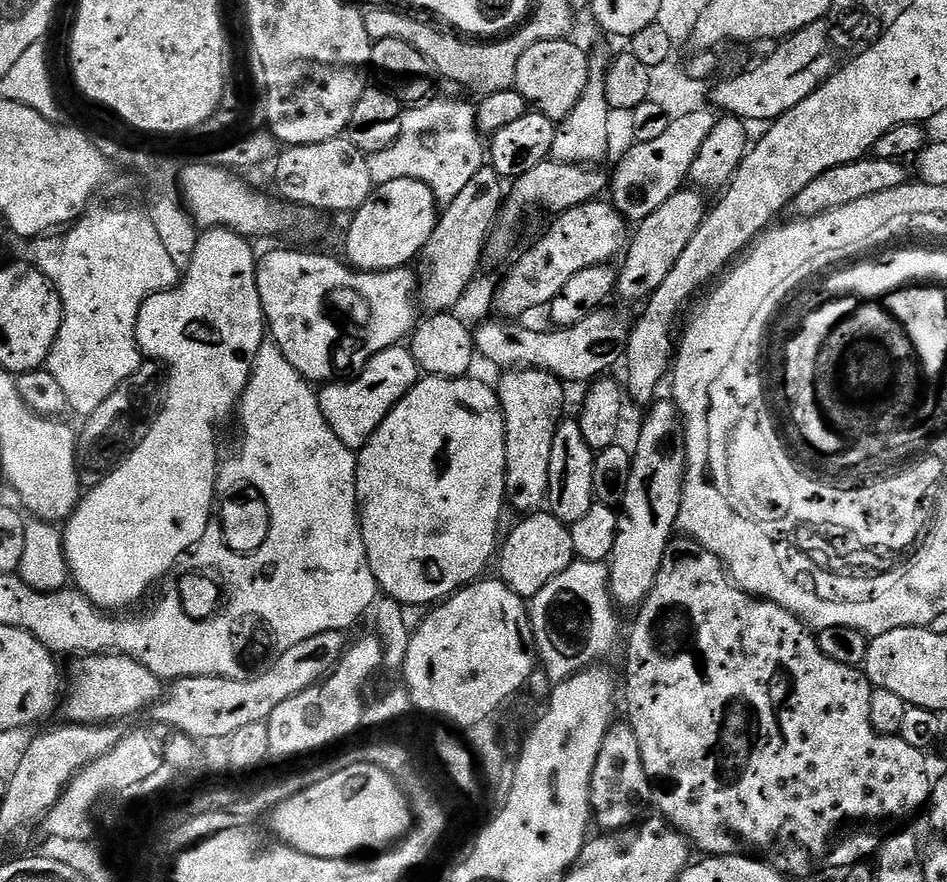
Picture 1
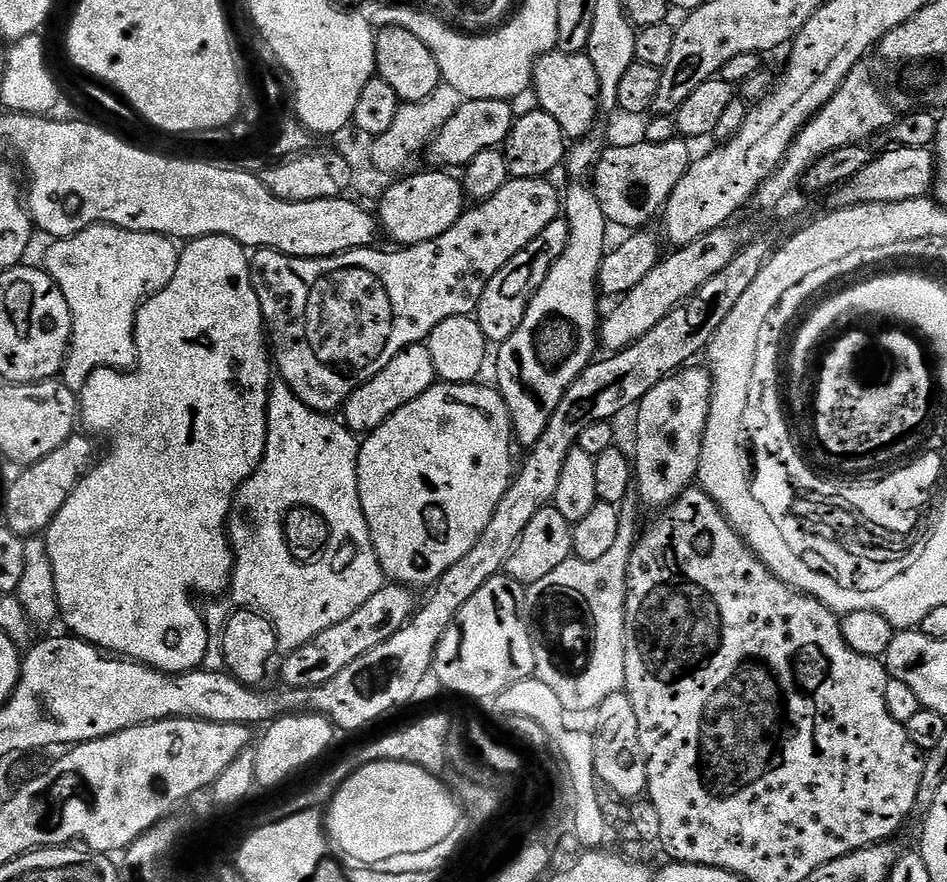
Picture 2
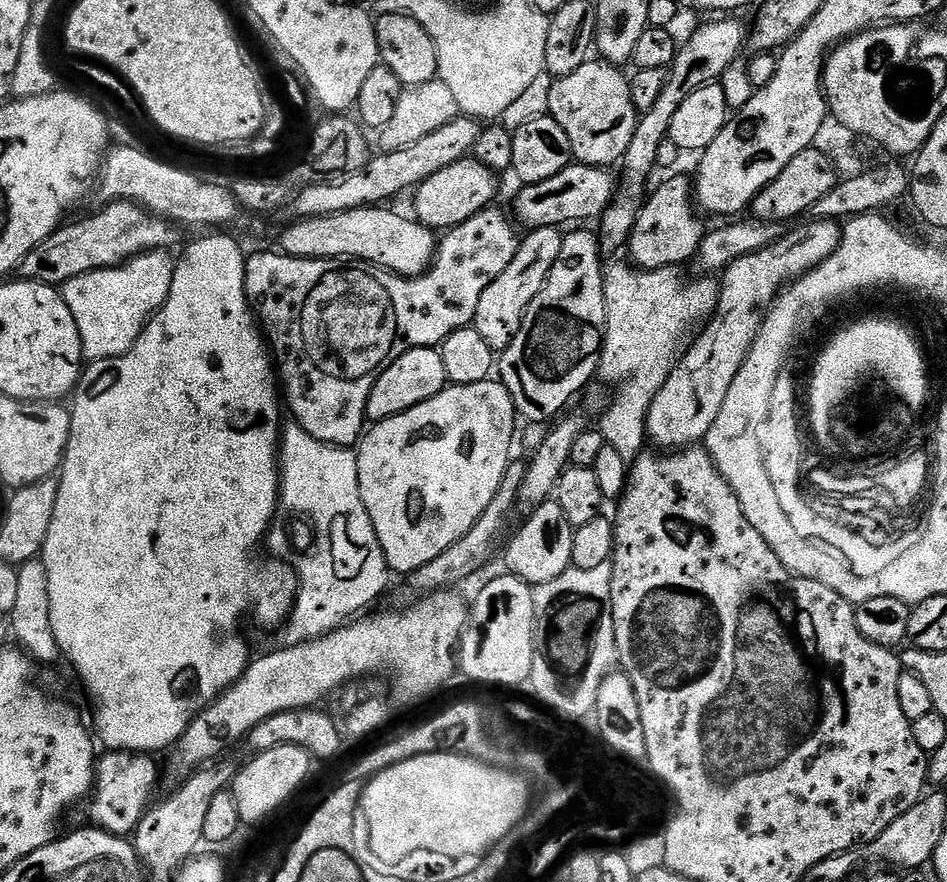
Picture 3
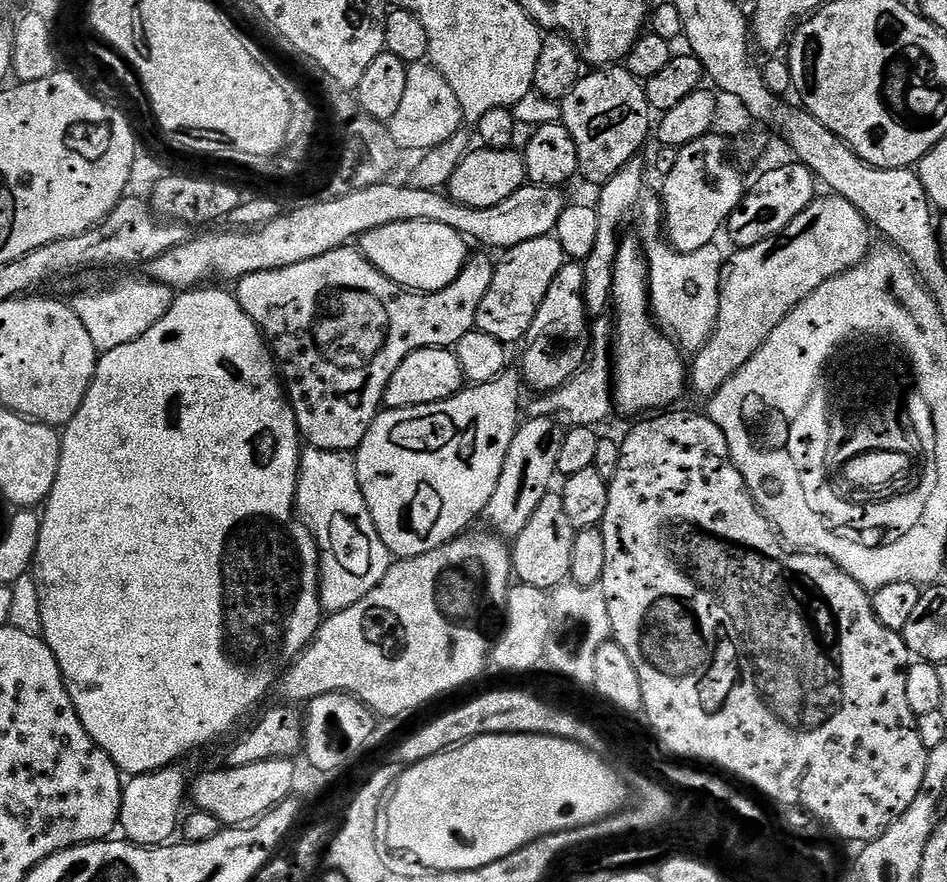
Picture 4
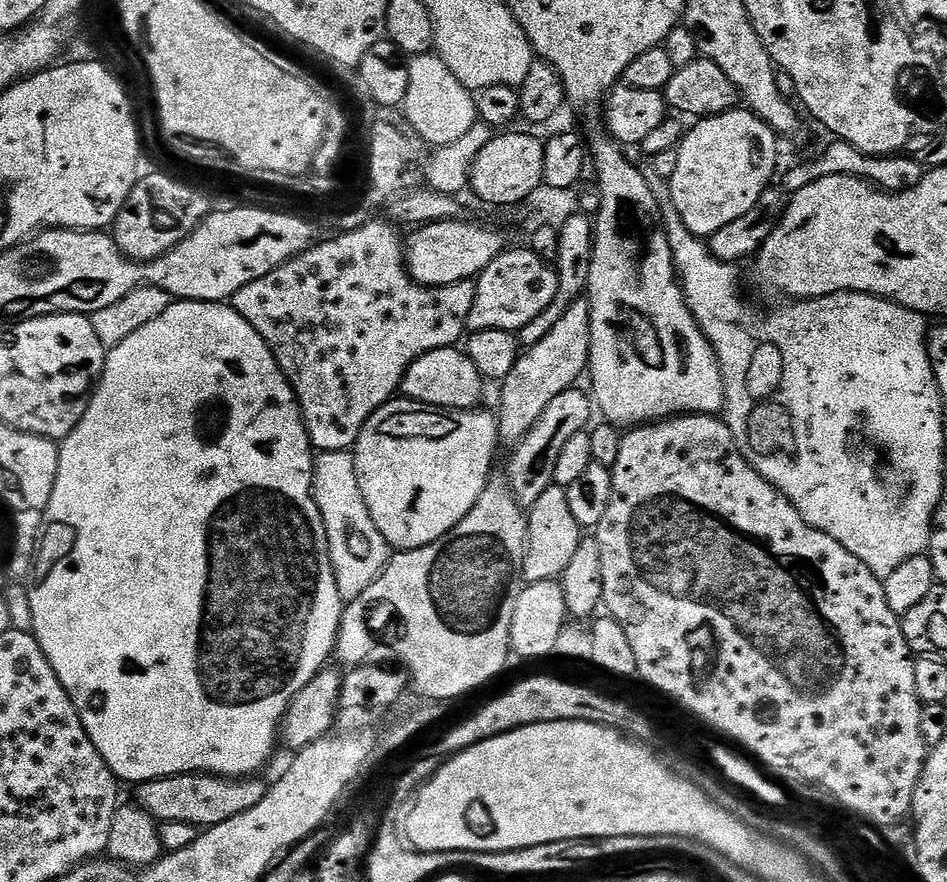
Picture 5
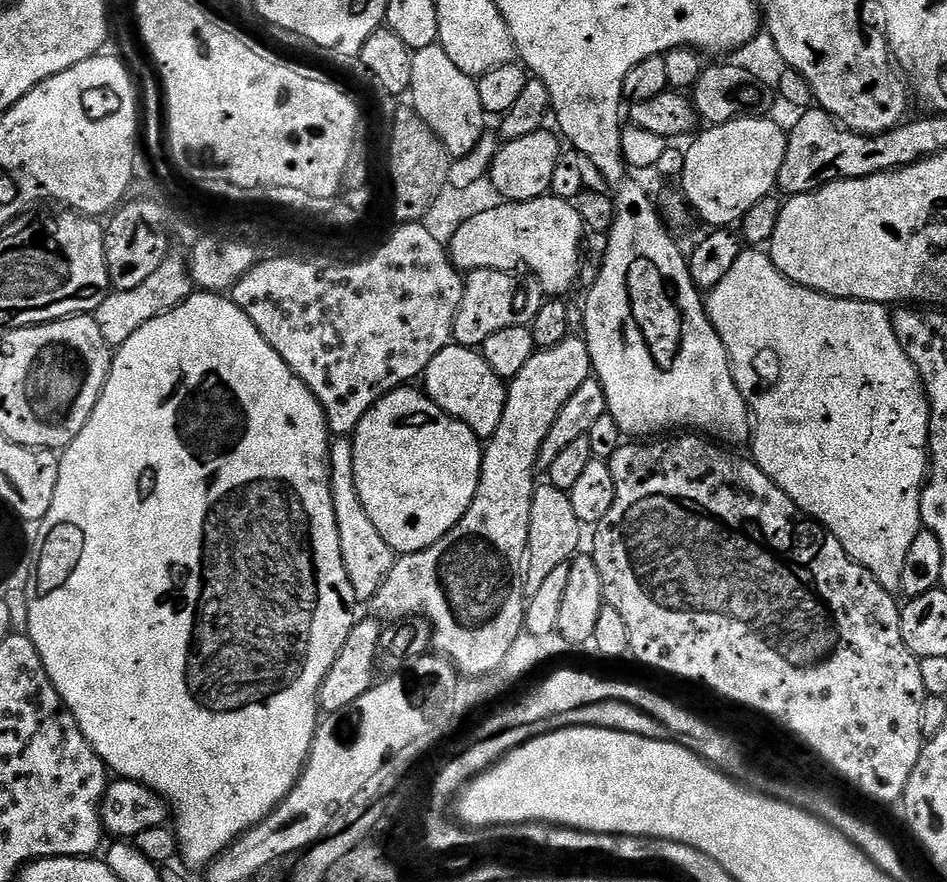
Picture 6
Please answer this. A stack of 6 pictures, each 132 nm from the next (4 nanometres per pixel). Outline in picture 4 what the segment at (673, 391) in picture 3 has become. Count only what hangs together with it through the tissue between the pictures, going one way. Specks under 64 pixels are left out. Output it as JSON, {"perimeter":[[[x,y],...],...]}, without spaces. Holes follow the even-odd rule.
{"perimeter":[[[831,194],[821,195],[813,200],[786,230],[782,230],[774,238],[766,242],[758,242],[758,246],[749,248],[736,248],[733,256],[725,259],[723,272],[721,274],[721,300],[720,316],[716,323],[716,328],[704,347],[695,353],[696,361],[690,364],[690,388],[700,396],[711,398],[716,395],[726,381],[731,378],[762,345],[768,341],[770,334],[797,308],[802,301],[818,286],[822,286],[827,280],[832,280],[836,276],[843,276],[851,272],[854,266],[863,262],[873,247],[873,229],[870,227],[867,218],[846,198],[833,196]]]}

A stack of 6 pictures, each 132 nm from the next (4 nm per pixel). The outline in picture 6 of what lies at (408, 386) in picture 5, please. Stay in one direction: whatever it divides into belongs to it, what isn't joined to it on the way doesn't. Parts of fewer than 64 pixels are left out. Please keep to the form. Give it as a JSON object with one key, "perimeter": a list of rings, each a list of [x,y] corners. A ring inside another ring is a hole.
{"perimeter":[[[455,342],[449,344],[441,352],[434,354],[434,362],[426,366],[422,388],[443,412],[470,426],[475,436],[492,436],[502,422],[502,410],[506,410],[508,384],[498,374],[494,374],[494,370],[490,370],[490,362],[486,362],[483,351],[463,348]]]}

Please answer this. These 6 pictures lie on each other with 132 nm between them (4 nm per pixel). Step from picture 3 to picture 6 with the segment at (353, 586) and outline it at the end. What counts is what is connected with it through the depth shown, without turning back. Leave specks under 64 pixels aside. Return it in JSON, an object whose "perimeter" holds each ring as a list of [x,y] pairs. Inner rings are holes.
{"perimeter":[[[336,438],[331,441],[331,445],[328,464],[332,467],[332,497],[338,522],[338,540],[342,546],[342,562],[346,566],[350,586],[354,586],[357,601],[371,602],[386,582],[390,570],[396,565],[398,556],[386,542],[386,538],[378,534],[374,522],[370,522],[370,514],[366,514],[366,506],[362,506],[362,498],[358,498],[358,486],[354,482],[354,450],[351,439]]]}

